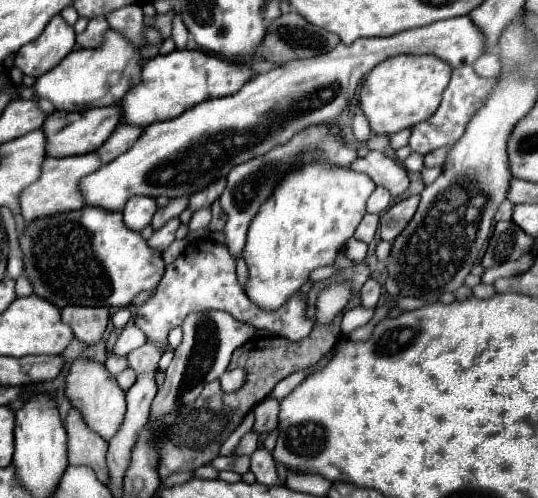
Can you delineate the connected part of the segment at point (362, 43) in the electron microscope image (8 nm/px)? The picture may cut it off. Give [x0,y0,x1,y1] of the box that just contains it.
[80,16,486,212]

